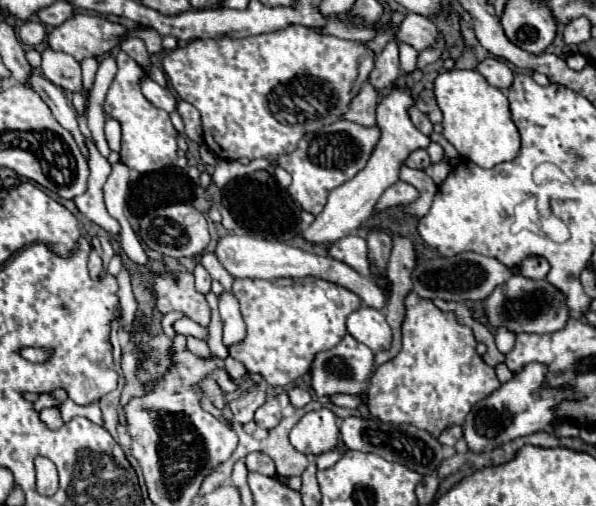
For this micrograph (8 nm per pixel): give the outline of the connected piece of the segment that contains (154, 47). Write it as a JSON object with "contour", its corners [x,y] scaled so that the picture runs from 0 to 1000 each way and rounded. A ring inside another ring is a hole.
{"contour":[[[247,57],[247,61],[237,61],[237,65],[230,65],[230,69],[243,81],[250,105],[270,105],[270,101],[273,101],[273,93],[270,93],[270,73],[267,73],[260,61]]]}

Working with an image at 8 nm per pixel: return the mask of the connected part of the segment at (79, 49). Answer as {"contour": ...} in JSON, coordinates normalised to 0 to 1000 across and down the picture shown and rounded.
{"contour":[[[129,26],[122,38],[109,42],[82,65],[82,93],[139,121],[153,109],[190,101],[200,89],[200,69],[210,61],[216,57],[180,42],[176,34]]]}

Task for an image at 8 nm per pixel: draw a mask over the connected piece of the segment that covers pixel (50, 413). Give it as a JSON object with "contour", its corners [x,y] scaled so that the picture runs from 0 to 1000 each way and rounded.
{"contour":[[[72,808],[69,812],[69,832],[82,844],[82,848],[99,848],[106,840],[102,832],[102,820],[96,808]]]}

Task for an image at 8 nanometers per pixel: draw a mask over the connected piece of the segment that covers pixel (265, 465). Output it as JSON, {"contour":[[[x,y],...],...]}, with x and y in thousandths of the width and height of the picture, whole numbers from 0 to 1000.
{"contour":[[[418,895],[411,903],[411,915],[414,915],[418,931],[431,931],[431,935],[441,935],[441,939],[458,939],[458,943],[465,939],[461,915],[445,895]]]}

